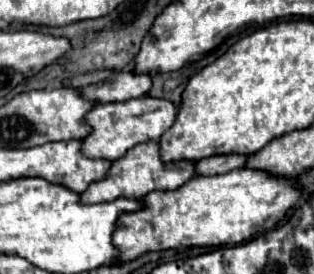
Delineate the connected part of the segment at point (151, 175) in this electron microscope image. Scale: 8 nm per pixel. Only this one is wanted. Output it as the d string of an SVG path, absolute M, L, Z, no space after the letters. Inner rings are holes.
M139 143L139 147L133 147L123 155L123 159L115 159L111 163L111 171L107 171L107 179L103 183L91 183L87 191L81 193L81 203L103 203L113 201L117 197L125 199L143 199L151 191L171 191L181 187L185 181L193 177L193 161L173 161L173 163L161 163L159 157L159 145L157 143Z

